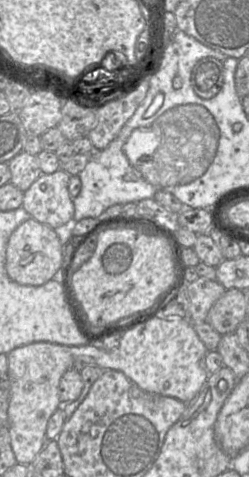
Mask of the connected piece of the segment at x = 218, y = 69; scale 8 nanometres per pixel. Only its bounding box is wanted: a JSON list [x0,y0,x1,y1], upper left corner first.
[191,57,224,99]

